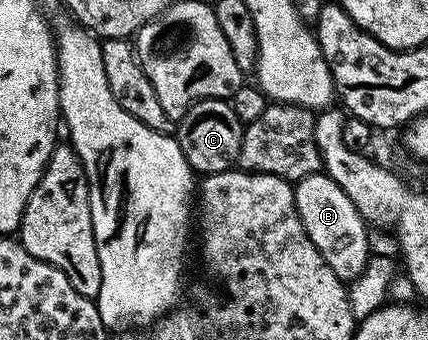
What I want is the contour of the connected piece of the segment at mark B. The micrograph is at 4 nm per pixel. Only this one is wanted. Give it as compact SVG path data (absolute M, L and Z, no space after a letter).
M323 171L304 177L296 182L294 187L297 214L312 244L316 245L316 250L323 256L328 268L336 273L338 279L347 284L353 282L363 274L372 256L367 223L344 190Z

